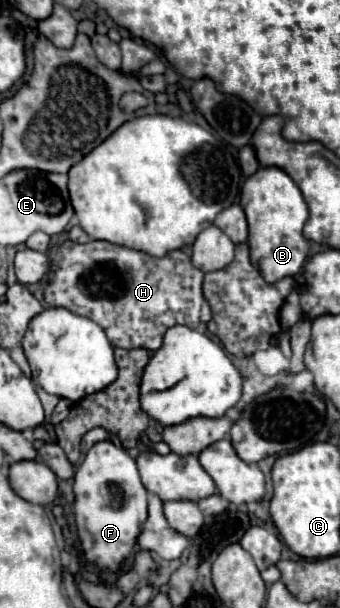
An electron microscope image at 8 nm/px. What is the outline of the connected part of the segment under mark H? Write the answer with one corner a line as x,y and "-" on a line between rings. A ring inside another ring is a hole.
68,240
58,248
50,268
54,270
44,288
46,304
66,308
78,316
86,316
92,322
100,324
108,340
116,348
144,348
154,352
162,346
162,336
168,328
176,324
198,328
202,322
208,322
212,318
210,306
206,306
206,298
202,292
204,272
194,268
190,256
186,256
182,250
168,252
164,258
154,258
144,252
110,244
106,240
90,240
86,244
74,244

